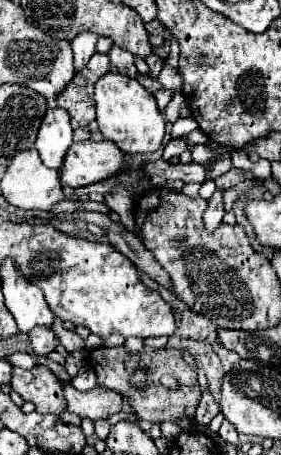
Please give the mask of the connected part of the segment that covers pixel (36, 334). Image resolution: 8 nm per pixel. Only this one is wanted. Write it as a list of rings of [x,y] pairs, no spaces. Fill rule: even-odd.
[[[36,326],[36,328],[32,328],[30,330],[30,342],[32,342],[32,350],[34,350],[36,356],[48,356],[60,344],[58,336],[48,326]]]

